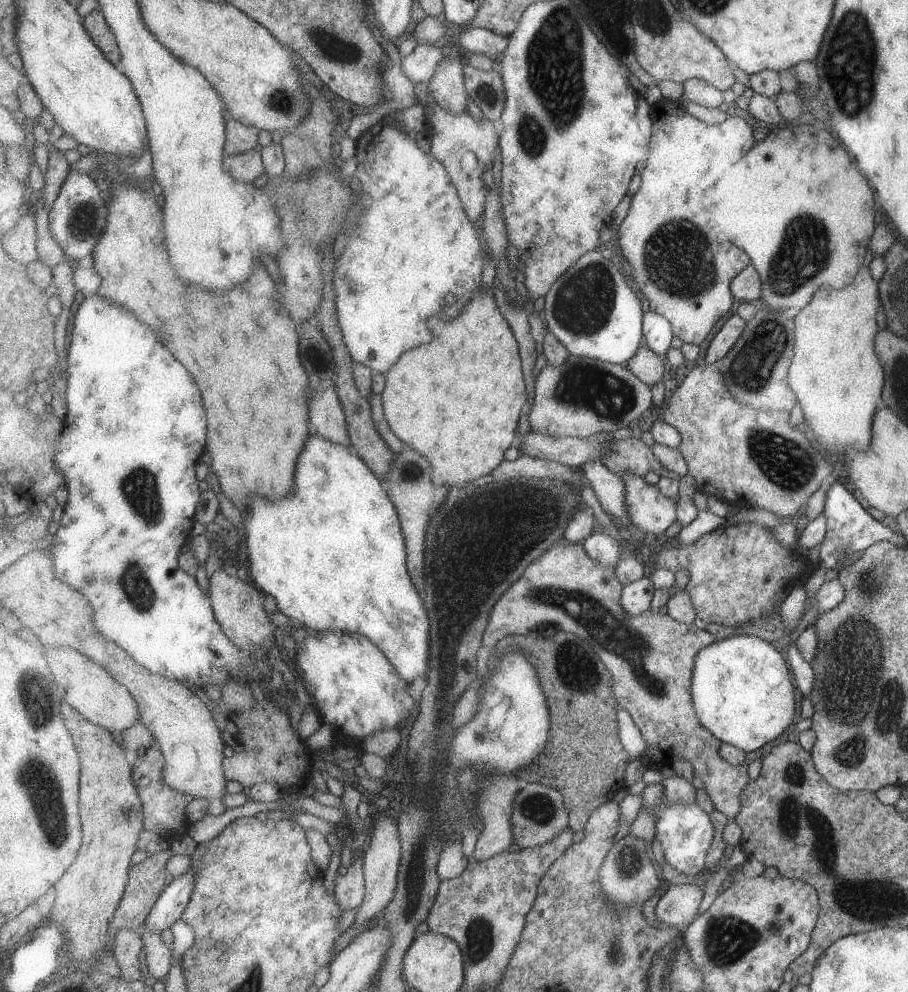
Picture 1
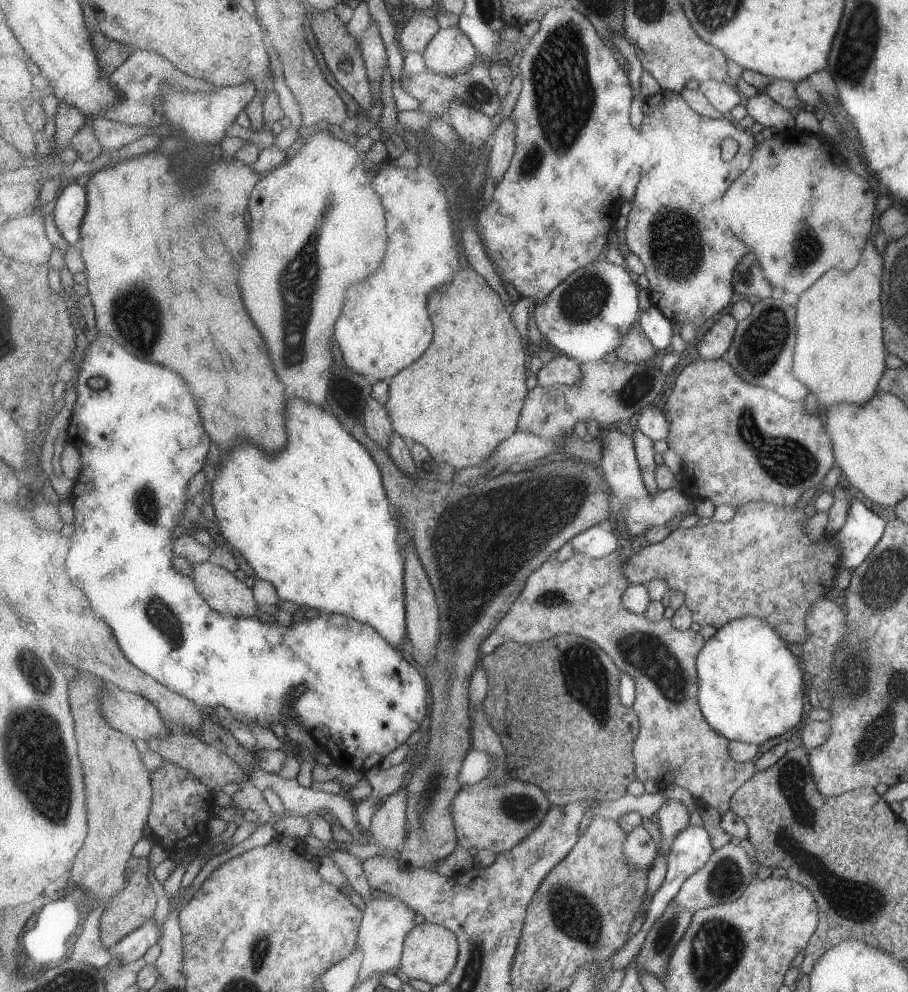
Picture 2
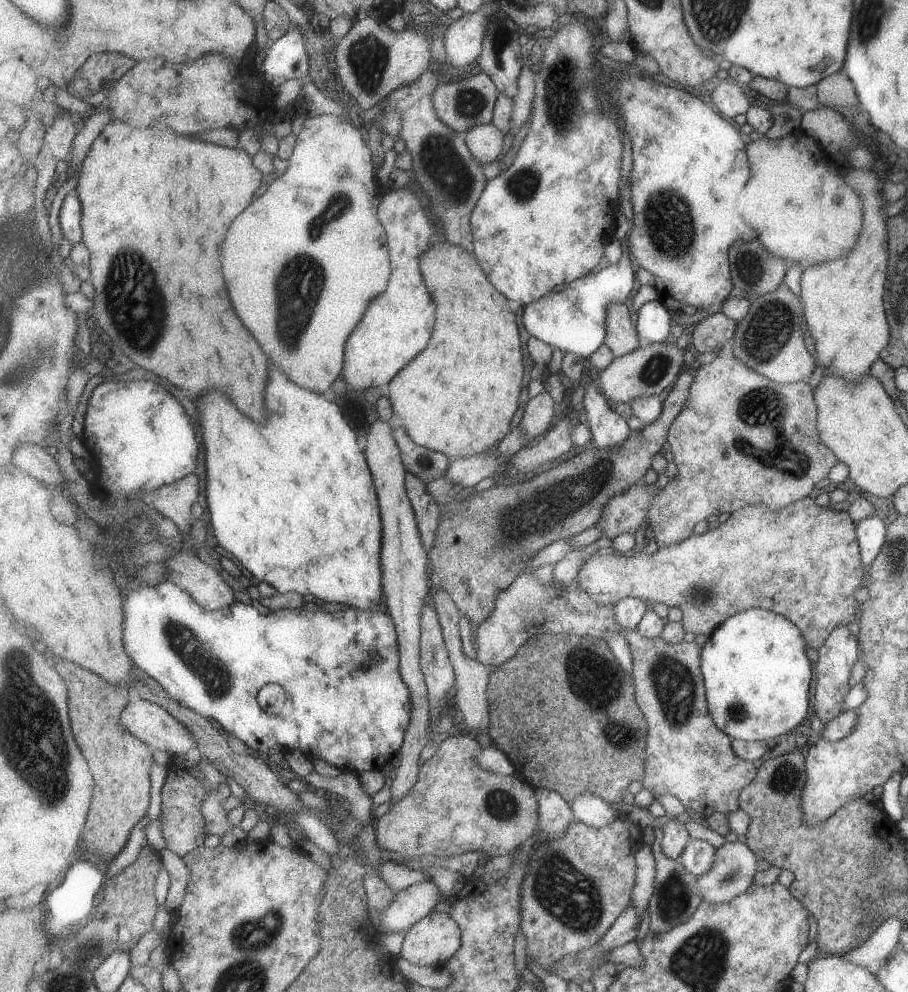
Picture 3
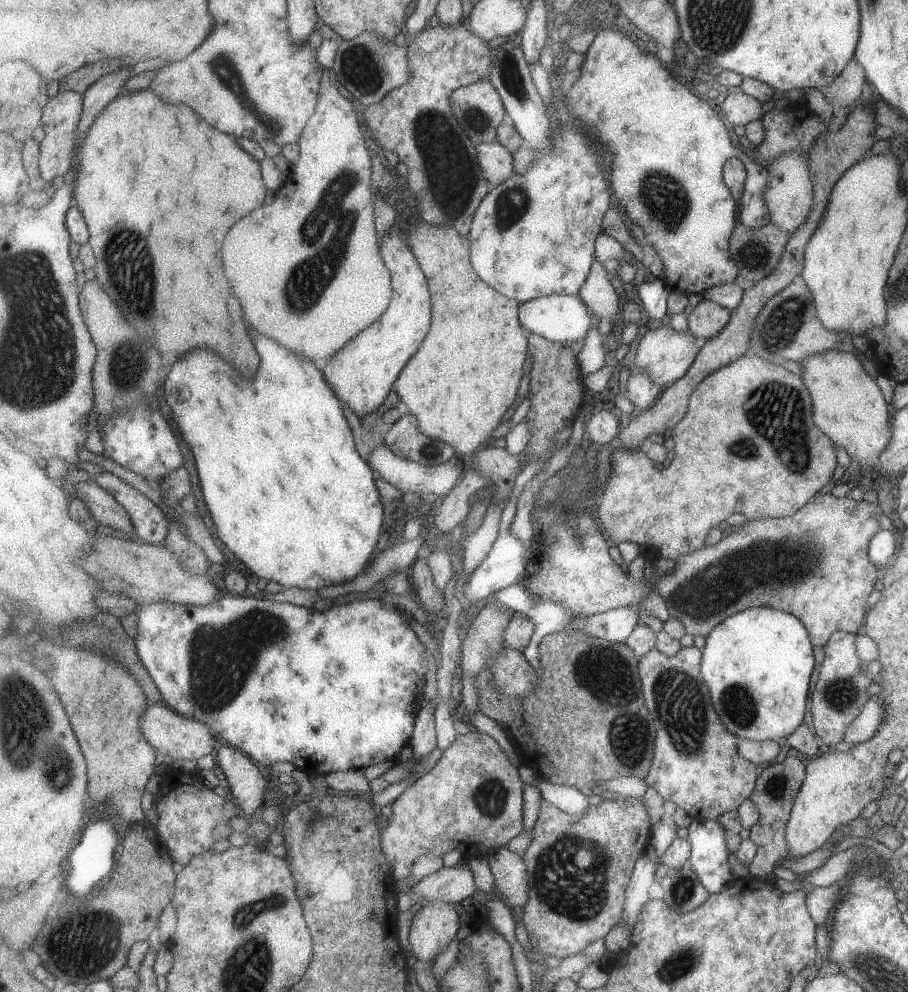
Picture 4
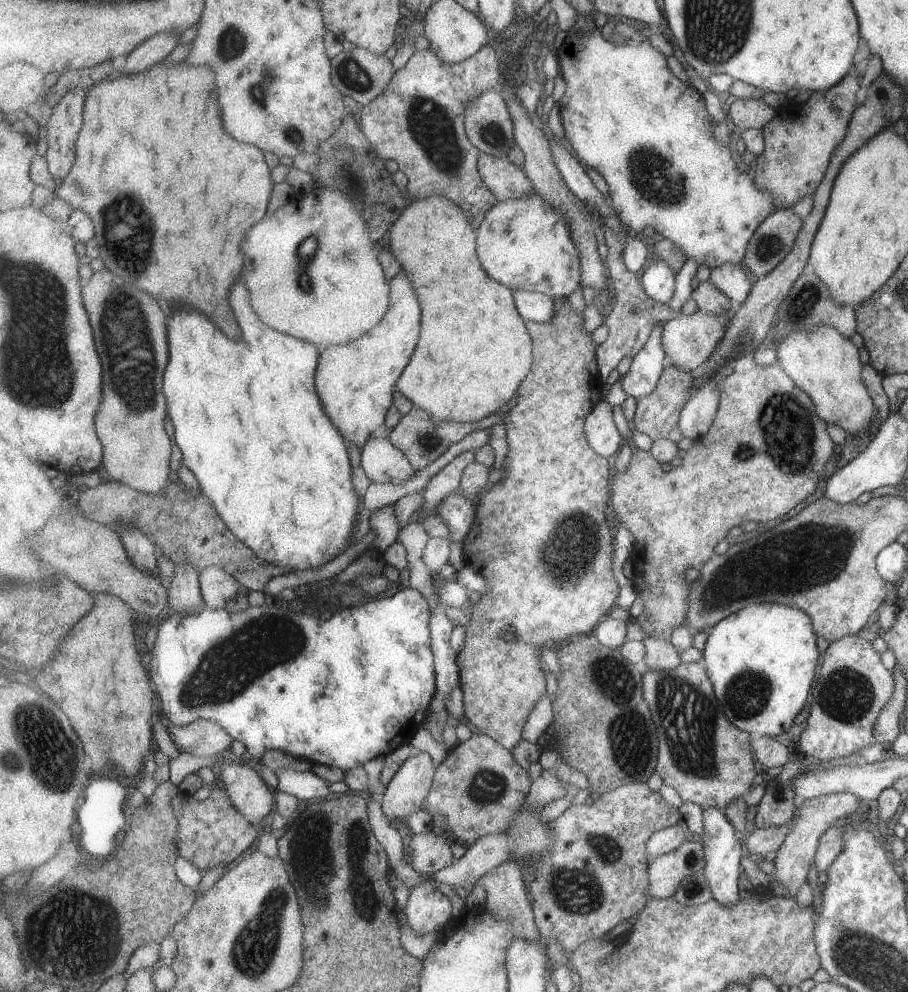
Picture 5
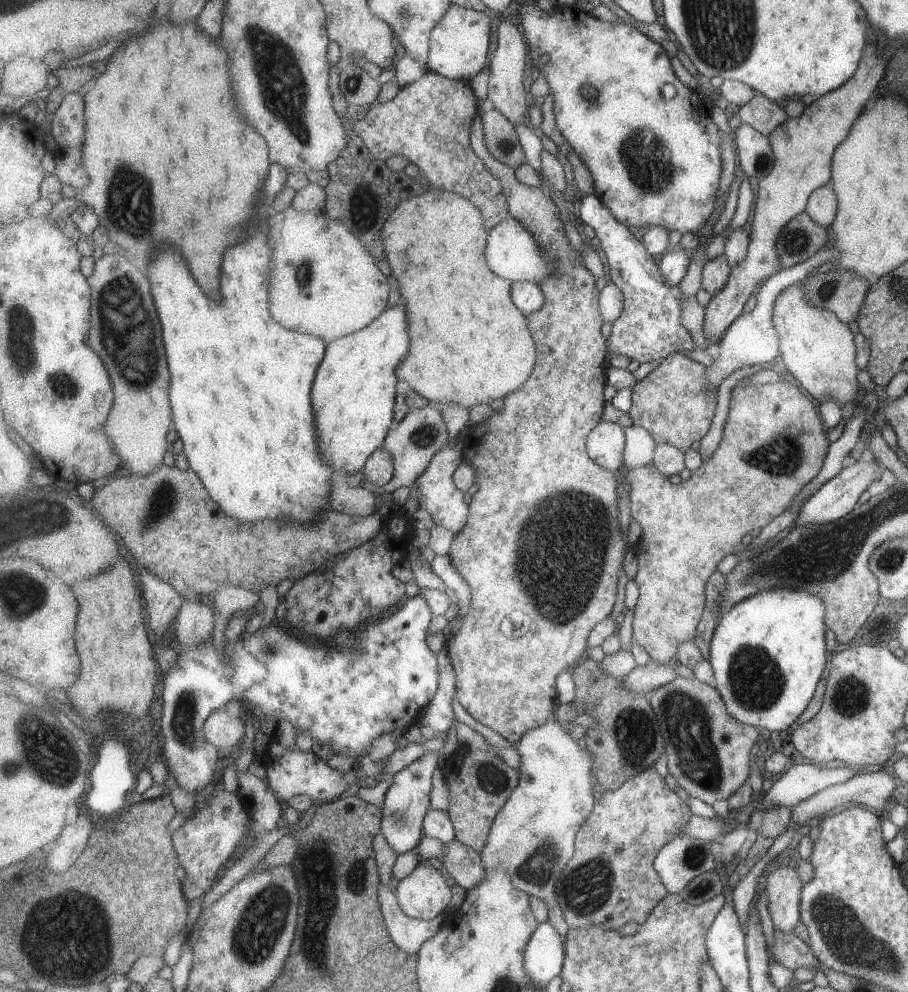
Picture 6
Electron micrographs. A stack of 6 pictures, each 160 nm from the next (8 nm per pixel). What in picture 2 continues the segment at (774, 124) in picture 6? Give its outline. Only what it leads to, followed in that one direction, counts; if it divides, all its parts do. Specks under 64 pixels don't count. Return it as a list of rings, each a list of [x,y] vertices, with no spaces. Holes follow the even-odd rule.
[[[716,80],[703,81],[699,84],[699,90],[709,100],[710,104],[722,114],[729,114],[735,106],[745,104],[745,99],[734,84]]]

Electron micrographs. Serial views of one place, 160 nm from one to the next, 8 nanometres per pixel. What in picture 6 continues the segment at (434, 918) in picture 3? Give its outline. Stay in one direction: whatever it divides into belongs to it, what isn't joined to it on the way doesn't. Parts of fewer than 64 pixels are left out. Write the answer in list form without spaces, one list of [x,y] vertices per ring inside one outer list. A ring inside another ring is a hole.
[[[426,860],[398,884],[396,893],[401,908],[416,919],[433,920],[451,904],[447,878]]]

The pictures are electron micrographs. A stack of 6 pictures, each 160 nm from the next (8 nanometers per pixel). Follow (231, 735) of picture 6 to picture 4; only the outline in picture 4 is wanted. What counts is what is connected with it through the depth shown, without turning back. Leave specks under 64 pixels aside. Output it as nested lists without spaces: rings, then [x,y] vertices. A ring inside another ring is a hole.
[[[151,704],[142,718],[142,730],[145,736],[154,744],[160,757],[168,756],[168,758],[173,760],[197,760],[197,758],[201,758],[205,754],[211,754],[215,750],[215,742],[217,742],[210,724],[182,715],[167,704]]]

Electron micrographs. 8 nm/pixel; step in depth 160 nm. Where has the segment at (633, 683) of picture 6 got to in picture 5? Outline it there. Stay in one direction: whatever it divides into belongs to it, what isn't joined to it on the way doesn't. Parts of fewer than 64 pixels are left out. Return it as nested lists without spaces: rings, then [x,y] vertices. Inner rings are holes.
[[[646,637],[646,670],[667,671],[676,669],[682,662],[680,652],[671,641]]]

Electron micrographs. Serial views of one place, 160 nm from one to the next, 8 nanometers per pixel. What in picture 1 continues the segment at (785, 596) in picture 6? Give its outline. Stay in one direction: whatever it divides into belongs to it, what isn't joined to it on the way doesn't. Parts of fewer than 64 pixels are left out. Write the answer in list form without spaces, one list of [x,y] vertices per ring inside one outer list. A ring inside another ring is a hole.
[[[732,635],[726,639],[716,640],[697,655],[693,670],[692,695],[696,713],[700,721],[723,743],[733,744],[745,752],[759,750],[771,740],[779,738],[783,730],[793,720],[793,686],[789,670],[781,651],[771,641],[751,635]]]

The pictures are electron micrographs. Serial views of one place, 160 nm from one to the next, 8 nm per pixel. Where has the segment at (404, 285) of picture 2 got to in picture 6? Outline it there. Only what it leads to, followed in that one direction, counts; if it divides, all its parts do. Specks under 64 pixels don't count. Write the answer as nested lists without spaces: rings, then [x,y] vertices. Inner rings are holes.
[[[405,306],[389,308],[381,318],[374,320],[367,328],[328,343],[324,362],[316,372],[312,386],[312,403],[316,413],[320,453],[334,468],[337,475],[347,476],[362,472],[372,454],[384,446],[396,414],[395,386],[399,382],[397,367],[408,355],[411,338],[407,332]]]

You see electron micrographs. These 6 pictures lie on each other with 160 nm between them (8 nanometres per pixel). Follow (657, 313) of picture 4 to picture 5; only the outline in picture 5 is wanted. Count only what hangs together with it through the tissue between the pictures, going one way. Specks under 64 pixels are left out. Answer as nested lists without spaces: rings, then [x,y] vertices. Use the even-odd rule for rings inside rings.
[[[663,260],[651,264],[641,279],[645,292],[662,303],[671,302],[676,291],[677,272]]]

